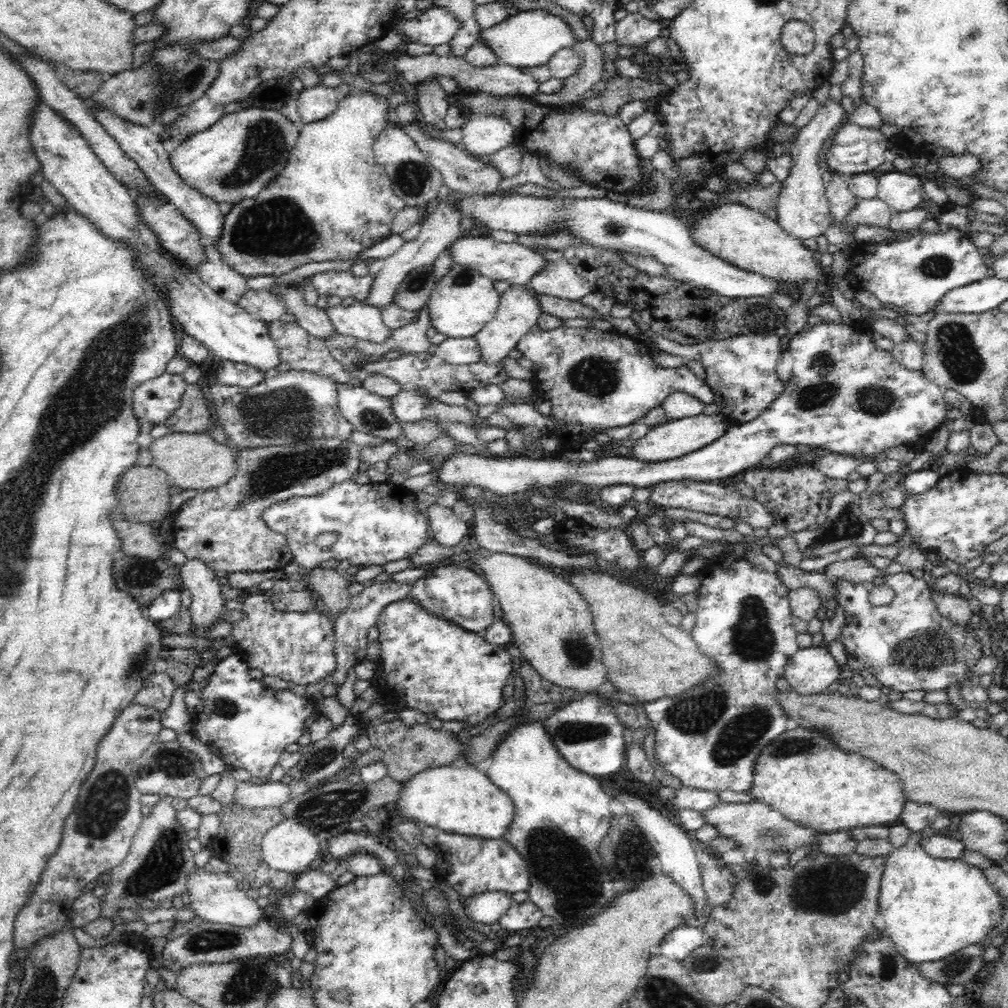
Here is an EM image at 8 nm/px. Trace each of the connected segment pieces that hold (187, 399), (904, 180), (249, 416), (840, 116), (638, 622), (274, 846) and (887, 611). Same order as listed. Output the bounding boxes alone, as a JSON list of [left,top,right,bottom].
[[166,383,214,434],[877,170,925,212],[207,368,355,448],[777,99,848,240],[562,570,718,702],[260,817,320,873],[835,571,986,692]]

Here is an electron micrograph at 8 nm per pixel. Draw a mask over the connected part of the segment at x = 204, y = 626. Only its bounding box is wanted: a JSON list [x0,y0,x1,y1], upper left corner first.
[180,559,226,638]

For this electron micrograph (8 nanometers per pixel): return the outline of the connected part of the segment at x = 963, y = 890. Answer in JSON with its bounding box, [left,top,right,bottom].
[879,832,1005,963]

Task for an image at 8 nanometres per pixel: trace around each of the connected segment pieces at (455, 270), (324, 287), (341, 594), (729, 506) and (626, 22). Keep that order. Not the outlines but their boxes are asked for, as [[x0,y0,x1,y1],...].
[[429,263,500,338],[309,268,376,301],[305,566,351,620],[649,480,779,531],[615,12,663,44]]

